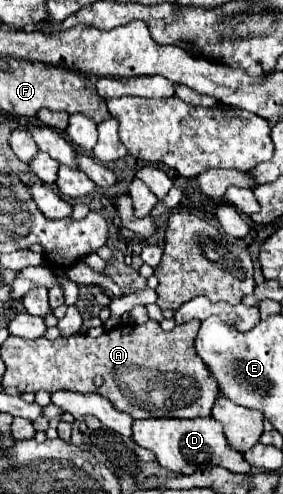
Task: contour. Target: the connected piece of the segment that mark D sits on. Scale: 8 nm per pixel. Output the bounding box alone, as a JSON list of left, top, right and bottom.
[133,417,249,475]

